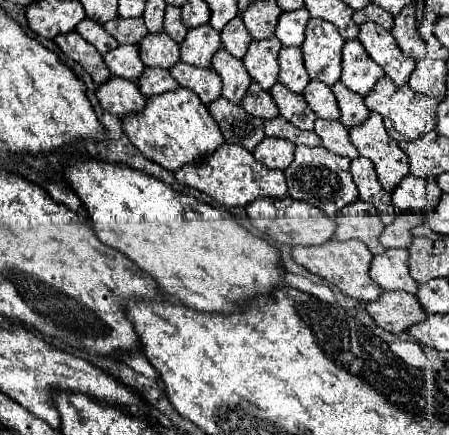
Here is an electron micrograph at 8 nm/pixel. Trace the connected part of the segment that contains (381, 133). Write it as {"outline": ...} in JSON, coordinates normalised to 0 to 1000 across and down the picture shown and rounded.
{"outline":[[[826,262],[813,280],[773,299],[782,331],[795,349],[822,363],[840,391],[844,418],[871,441],[902,400],[911,400],[911,372],[889,331],[857,303],[853,271]]]}

